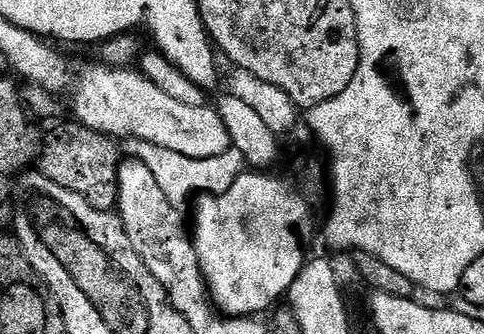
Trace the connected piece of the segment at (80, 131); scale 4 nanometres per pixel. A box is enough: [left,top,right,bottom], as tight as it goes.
[38,121,122,211]

